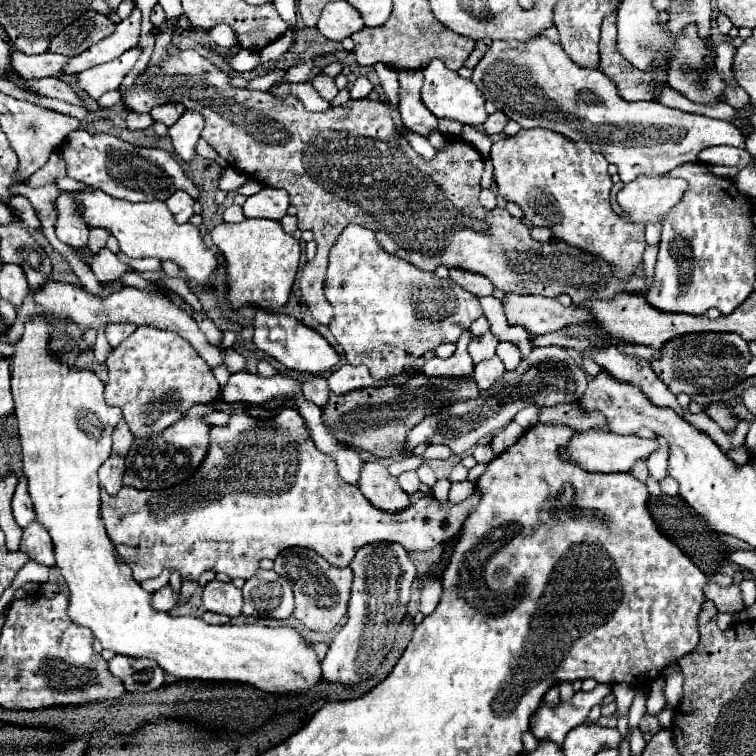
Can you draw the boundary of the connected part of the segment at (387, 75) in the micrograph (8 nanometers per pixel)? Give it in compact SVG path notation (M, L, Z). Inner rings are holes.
M378 63L373 66L373 69L382 82L382 88L384 88L384 100L388 102L388 106L392 110L398 108L398 74L392 70L391 67L385 64Z

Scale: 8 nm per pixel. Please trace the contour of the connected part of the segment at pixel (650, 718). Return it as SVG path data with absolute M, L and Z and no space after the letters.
M646 712L639 723L639 729L642 732L650 732L650 734L654 736L654 734L658 734L660 730L664 730L664 726L660 724L660 720L658 720L656 714L648 714L648 712Z

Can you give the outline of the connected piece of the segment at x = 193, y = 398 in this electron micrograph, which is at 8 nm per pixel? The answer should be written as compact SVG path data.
M138 326L130 338L126 338L108 354L106 366L110 374L110 380L106 384L106 404L118 406L122 410L130 432L138 438L158 434L178 422L192 406L212 404L220 398L220 384L214 378L212 368L200 358L200 354L180 334L154 330L154 326Z

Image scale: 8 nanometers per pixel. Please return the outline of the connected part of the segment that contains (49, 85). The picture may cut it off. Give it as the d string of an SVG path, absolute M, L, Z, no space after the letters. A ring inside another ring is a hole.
M40 78L40 80L28 80L28 82L30 82L28 88L36 90L42 96L58 98L58 100L64 100L70 104L82 104L80 96L70 86L66 86L66 82L60 78Z

